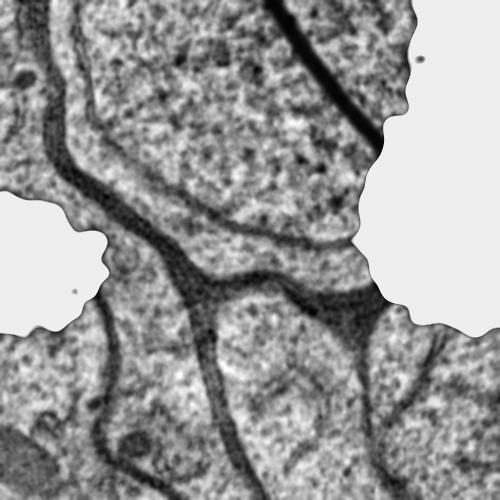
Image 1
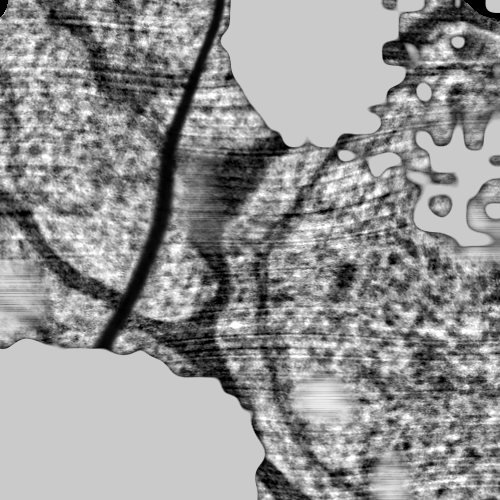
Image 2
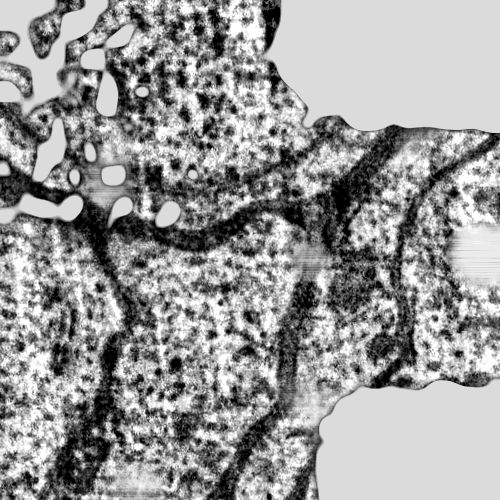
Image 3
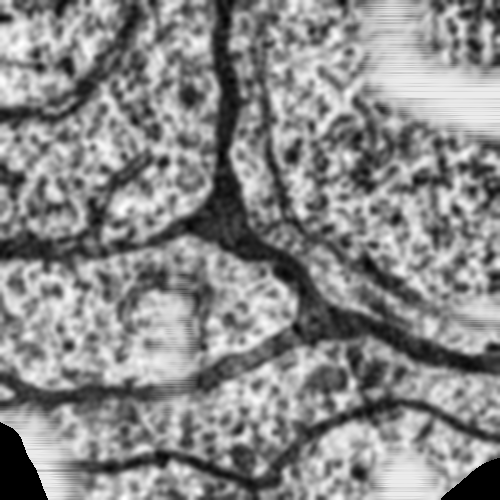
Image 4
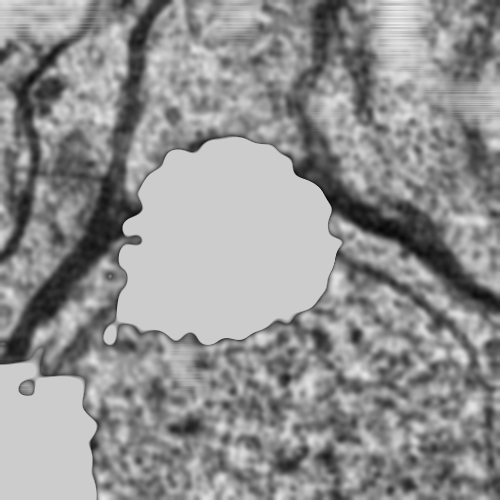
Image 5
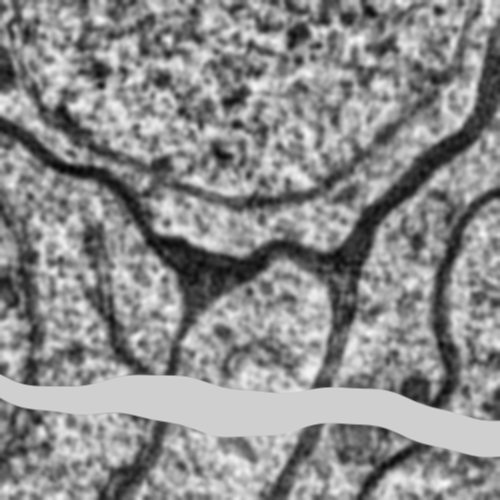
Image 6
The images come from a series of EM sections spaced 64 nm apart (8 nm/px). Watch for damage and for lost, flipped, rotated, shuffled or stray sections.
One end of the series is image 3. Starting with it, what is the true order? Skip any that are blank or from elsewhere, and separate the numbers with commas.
3, 5, 2, 4, 1, 6

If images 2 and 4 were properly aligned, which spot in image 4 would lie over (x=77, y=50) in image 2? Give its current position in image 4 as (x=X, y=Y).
(x=16, y=257)

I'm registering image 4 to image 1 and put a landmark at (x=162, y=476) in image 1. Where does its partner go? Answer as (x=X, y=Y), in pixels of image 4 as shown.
(x=205, y=457)

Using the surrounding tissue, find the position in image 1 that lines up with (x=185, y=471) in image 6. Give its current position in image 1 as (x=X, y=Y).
(x=343, y=477)

